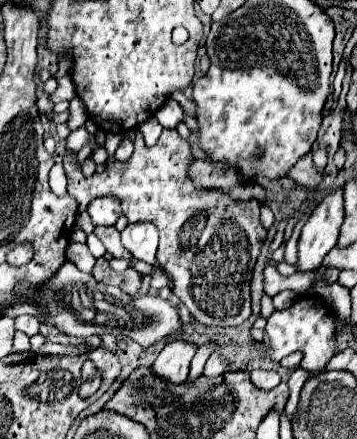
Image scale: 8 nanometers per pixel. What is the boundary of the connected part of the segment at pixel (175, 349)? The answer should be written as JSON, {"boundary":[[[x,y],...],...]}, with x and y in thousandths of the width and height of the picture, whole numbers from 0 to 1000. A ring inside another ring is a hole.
{"boundary":[[[471,777],[420,841],[437,859],[454,859],[459,868],[476,868],[487,877],[515,872],[543,804],[549,790],[527,777]]]}

